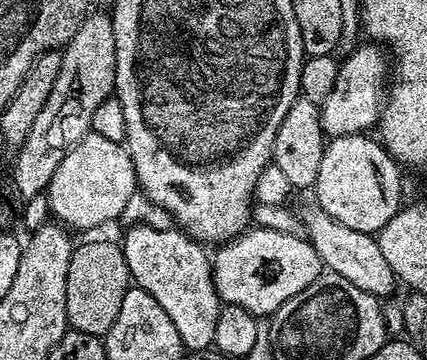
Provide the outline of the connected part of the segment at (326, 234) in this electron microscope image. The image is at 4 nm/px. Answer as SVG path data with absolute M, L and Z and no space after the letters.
M309 204L302 213L303 223L309 228L308 238L312 246L318 252L321 263L331 273L342 276L342 280L350 280L350 284L354 284L354 288L362 288L362 292L370 292L375 298L384 300L392 290L392 285L397 285L398 280L394 276L394 272L390 268L390 264L386 264L386 260L382 257L382 248L378 248L376 238L366 232L354 232L354 228L346 228L346 224L338 224L331 216L322 209L321 206Z

